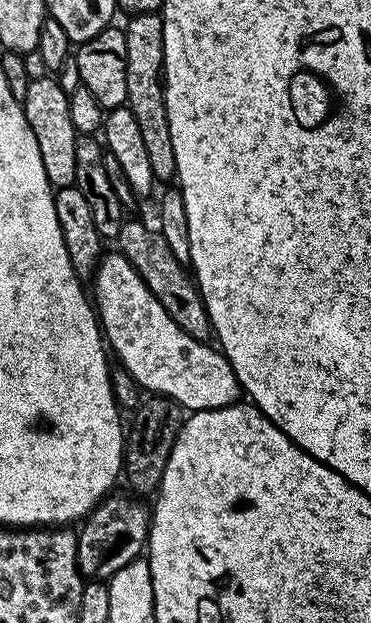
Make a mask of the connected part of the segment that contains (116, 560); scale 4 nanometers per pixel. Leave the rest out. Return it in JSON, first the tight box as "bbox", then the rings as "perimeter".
{"bbox":[77,493,151,581],"perimeter":[[[130,493],[125,494],[107,495],[77,528],[78,571],[87,580],[108,581],[117,571],[124,569],[124,565],[139,558],[147,550],[151,512],[148,510],[147,504],[146,507],[142,504],[145,502],[141,498]]]}

